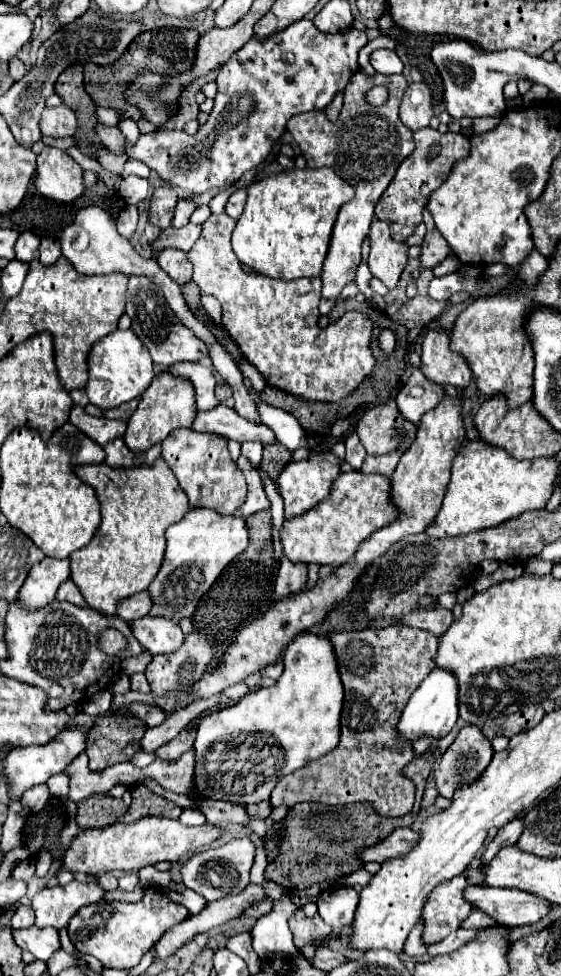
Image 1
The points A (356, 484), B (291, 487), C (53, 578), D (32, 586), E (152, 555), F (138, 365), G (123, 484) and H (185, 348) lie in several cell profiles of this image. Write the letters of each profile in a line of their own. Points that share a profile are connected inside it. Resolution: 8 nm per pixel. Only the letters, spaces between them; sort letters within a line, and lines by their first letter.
A
B
C D
E G
F
H

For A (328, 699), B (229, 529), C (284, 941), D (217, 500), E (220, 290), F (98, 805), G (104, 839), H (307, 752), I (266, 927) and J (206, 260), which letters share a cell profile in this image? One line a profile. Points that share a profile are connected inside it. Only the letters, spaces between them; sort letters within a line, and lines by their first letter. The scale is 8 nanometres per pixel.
A H
B
C I
D
E J
F
G

